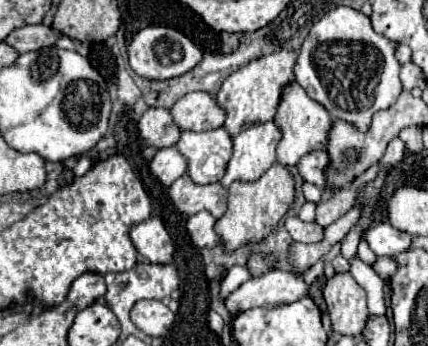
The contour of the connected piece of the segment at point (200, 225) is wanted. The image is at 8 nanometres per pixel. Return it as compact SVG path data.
M198 212L186 218L186 232L194 246L198 248L214 248L220 244L220 236L214 232L216 218L212 214Z

